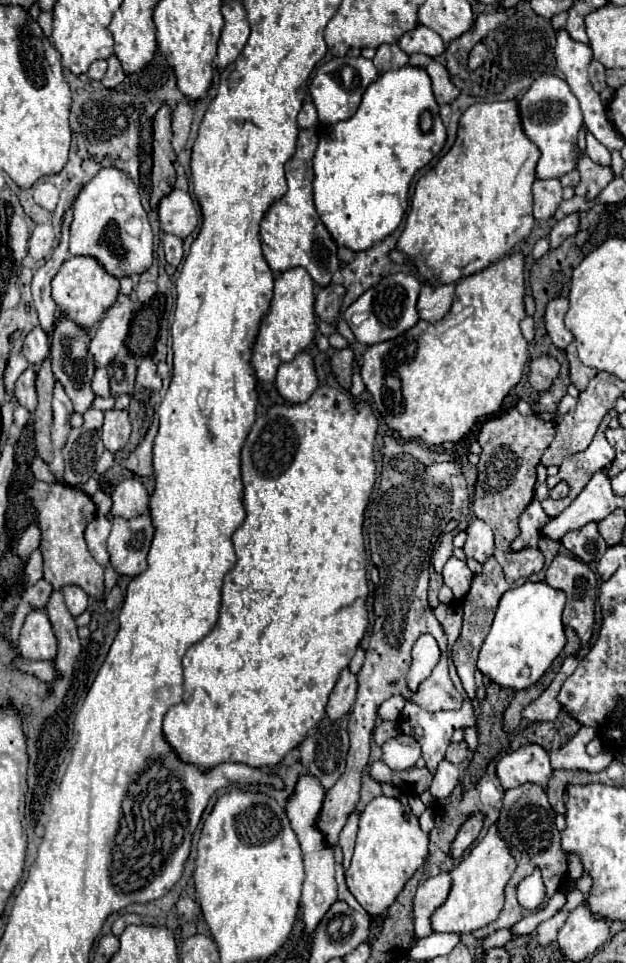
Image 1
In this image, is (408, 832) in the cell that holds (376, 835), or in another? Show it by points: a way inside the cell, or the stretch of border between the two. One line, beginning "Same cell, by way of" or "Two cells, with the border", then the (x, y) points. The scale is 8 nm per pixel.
Same cell, by way of (392, 831)

